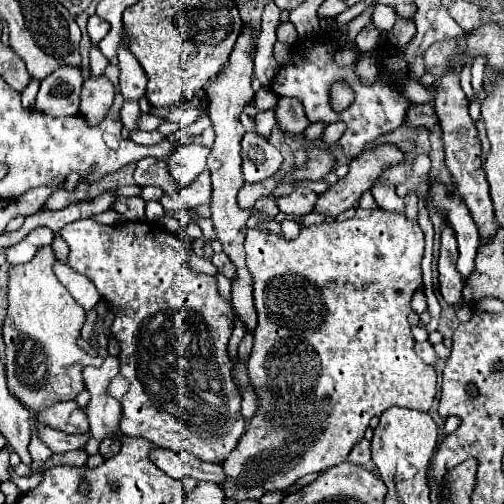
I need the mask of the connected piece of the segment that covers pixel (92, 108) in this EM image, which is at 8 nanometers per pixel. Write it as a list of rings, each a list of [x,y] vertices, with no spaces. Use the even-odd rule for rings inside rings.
[[[88,77],[80,93],[80,115],[88,125],[98,125],[108,117],[114,103],[114,85],[108,77]]]

